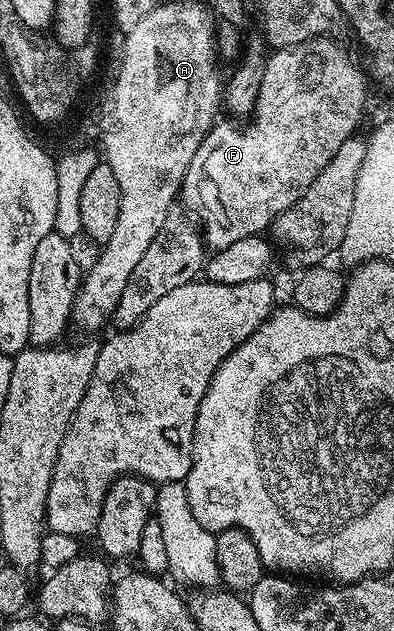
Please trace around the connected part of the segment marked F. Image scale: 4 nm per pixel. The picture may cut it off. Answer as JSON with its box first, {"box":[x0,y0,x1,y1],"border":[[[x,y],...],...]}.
{"box":[178,36,364,251],"border":[[[321,36],[297,46],[273,49],[264,63],[262,84],[251,118],[246,124],[217,121],[202,140],[198,152],[194,152],[194,160],[190,160],[190,168],[186,168],[186,176],[180,183],[178,198],[197,218],[195,221],[209,251],[230,248],[238,240],[263,235],[278,215],[302,196],[314,176],[330,164],[340,145],[357,133],[356,125],[364,114],[364,92],[343,52],[328,40]]]}

